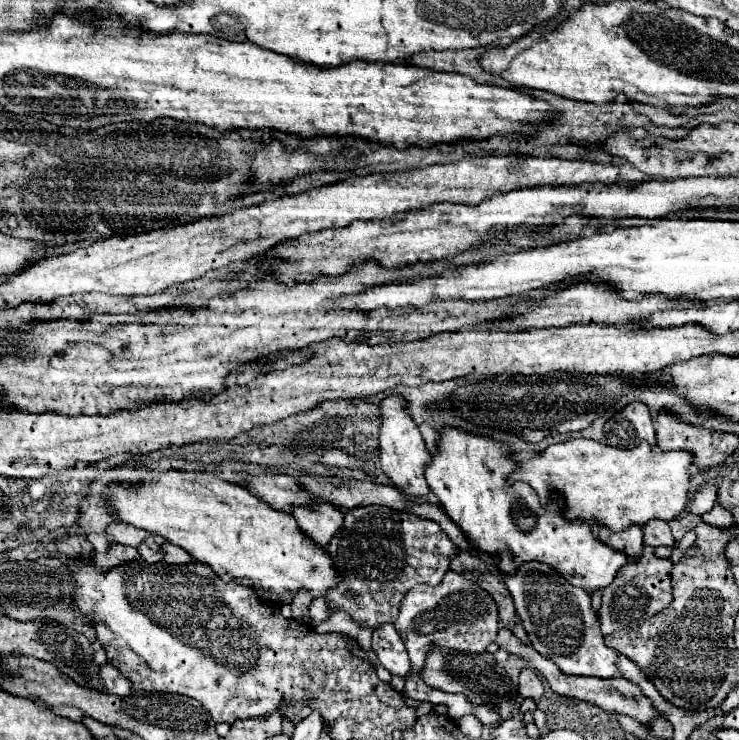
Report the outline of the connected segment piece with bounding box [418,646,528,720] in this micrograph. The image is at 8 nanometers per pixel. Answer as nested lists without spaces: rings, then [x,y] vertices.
[[[432,646],[426,654],[424,668],[418,672],[418,676],[432,688],[438,688],[442,692],[462,692],[470,698],[472,704],[490,704],[494,708],[500,708],[502,720],[510,714],[514,706],[514,698],[518,696],[518,674],[522,668],[526,668],[526,660],[520,660],[518,656],[510,656],[506,662],[496,662],[492,654],[462,654],[452,648]]]

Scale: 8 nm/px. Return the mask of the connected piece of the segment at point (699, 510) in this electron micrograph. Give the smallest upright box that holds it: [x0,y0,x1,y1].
[690,482,718,516]

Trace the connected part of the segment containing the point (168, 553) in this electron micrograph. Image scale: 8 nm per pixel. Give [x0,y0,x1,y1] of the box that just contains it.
[160,544,192,564]

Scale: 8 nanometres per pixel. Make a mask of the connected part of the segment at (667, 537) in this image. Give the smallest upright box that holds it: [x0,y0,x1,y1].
[642,520,674,546]

